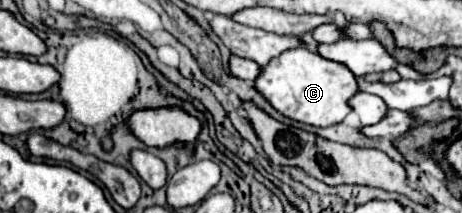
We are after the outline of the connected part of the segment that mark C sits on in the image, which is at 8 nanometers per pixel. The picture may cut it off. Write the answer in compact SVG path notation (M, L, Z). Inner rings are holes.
M295 47L263 67L255 89L259 89L281 115L315 127L329 127L341 123L351 113L349 99L359 91L359 85L355 75L343 63L325 59L309 49Z

